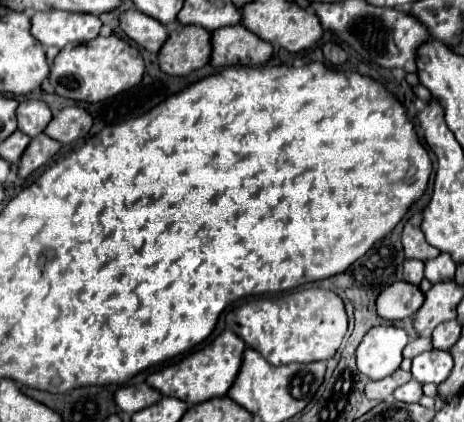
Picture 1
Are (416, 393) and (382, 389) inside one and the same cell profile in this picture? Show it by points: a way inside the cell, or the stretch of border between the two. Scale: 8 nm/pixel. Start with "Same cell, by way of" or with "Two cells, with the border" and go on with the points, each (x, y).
Two cells, with the border (392, 398), (393, 393), (400, 386), (403, 386), (404, 384), (406, 384), (406, 382), (409, 382), (413, 379)

